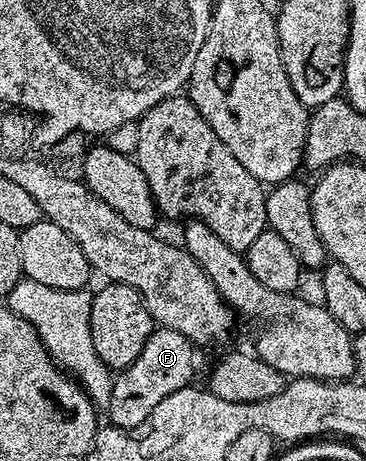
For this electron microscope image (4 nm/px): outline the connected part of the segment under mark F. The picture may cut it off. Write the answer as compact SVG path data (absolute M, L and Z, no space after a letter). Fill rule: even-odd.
M157 327L153 330L150 338L146 338L146 346L142 346L142 354L138 354L138 358L134 358L134 362L130 362L130 366L123 369L112 381L110 406L106 410L106 416L112 419L109 420L111 427L140 429L150 418L150 414L158 406L158 402L162 402L162 398L170 398L170 394L189 387L193 383L192 375L196 372L195 351L197 352L197 349L192 341L186 338L186 334L173 328Z

